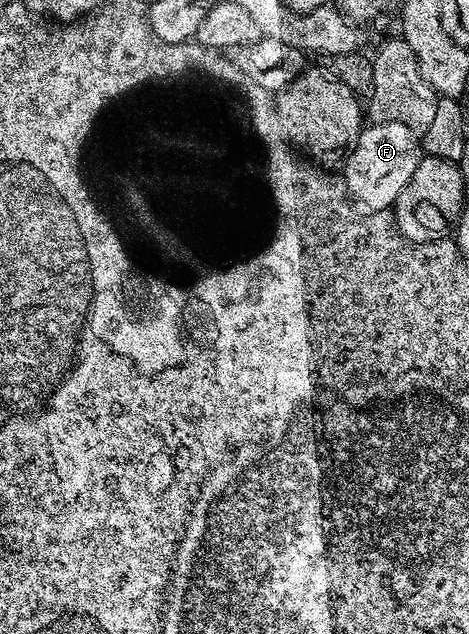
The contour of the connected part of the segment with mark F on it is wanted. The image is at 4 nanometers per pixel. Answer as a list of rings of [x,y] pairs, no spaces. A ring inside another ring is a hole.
[[[376,122],[371,125],[363,127],[358,144],[362,148],[362,167],[358,170],[358,176],[355,178],[353,175],[356,170],[355,166],[345,161],[343,163],[345,178],[342,186],[348,192],[354,187],[364,205],[374,208],[375,211],[384,212],[392,208],[398,200],[398,194],[410,181],[422,154],[418,149],[417,135],[406,124]]]

